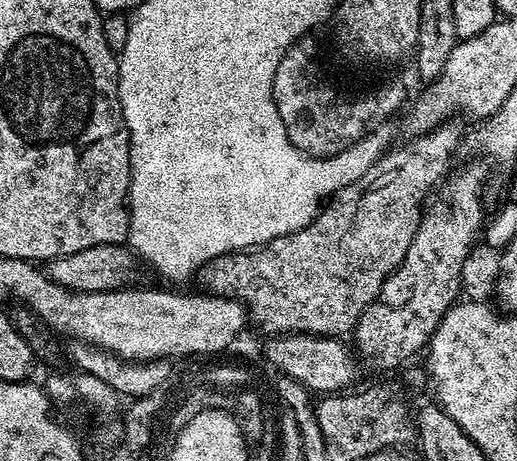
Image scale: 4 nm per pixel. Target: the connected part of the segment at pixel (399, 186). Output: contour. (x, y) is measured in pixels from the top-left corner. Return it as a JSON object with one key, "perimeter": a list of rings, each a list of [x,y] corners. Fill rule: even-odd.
{"perimeter":[[[445,120],[441,125],[435,126],[433,130],[428,130],[426,133],[406,140],[406,145],[401,145],[398,149],[391,150],[390,153],[384,154],[382,152],[378,156],[377,162],[371,167],[371,171],[367,171],[364,183],[358,183],[351,187],[343,187],[343,191],[339,191],[336,195],[330,197],[321,212],[317,214],[317,218],[307,227],[303,227],[294,233],[288,233],[282,237],[271,239],[266,245],[260,246],[256,251],[238,251],[235,253],[225,253],[221,257],[216,257],[214,261],[208,261],[201,268],[199,281],[202,281],[206,285],[204,288],[210,294],[218,297],[231,297],[234,301],[241,302],[247,310],[248,320],[252,324],[254,321],[263,332],[269,333],[268,335],[313,333],[317,337],[335,337],[341,339],[346,336],[344,333],[352,334],[357,320],[361,318],[361,312],[377,298],[379,291],[383,287],[383,283],[389,278],[391,273],[397,270],[399,263],[403,263],[403,259],[407,255],[407,247],[411,247],[411,239],[415,239],[415,231],[421,226],[423,202],[434,192],[438,182],[450,172],[451,166],[449,164],[453,161],[453,152],[461,145],[461,125],[457,121],[459,120]]]}

